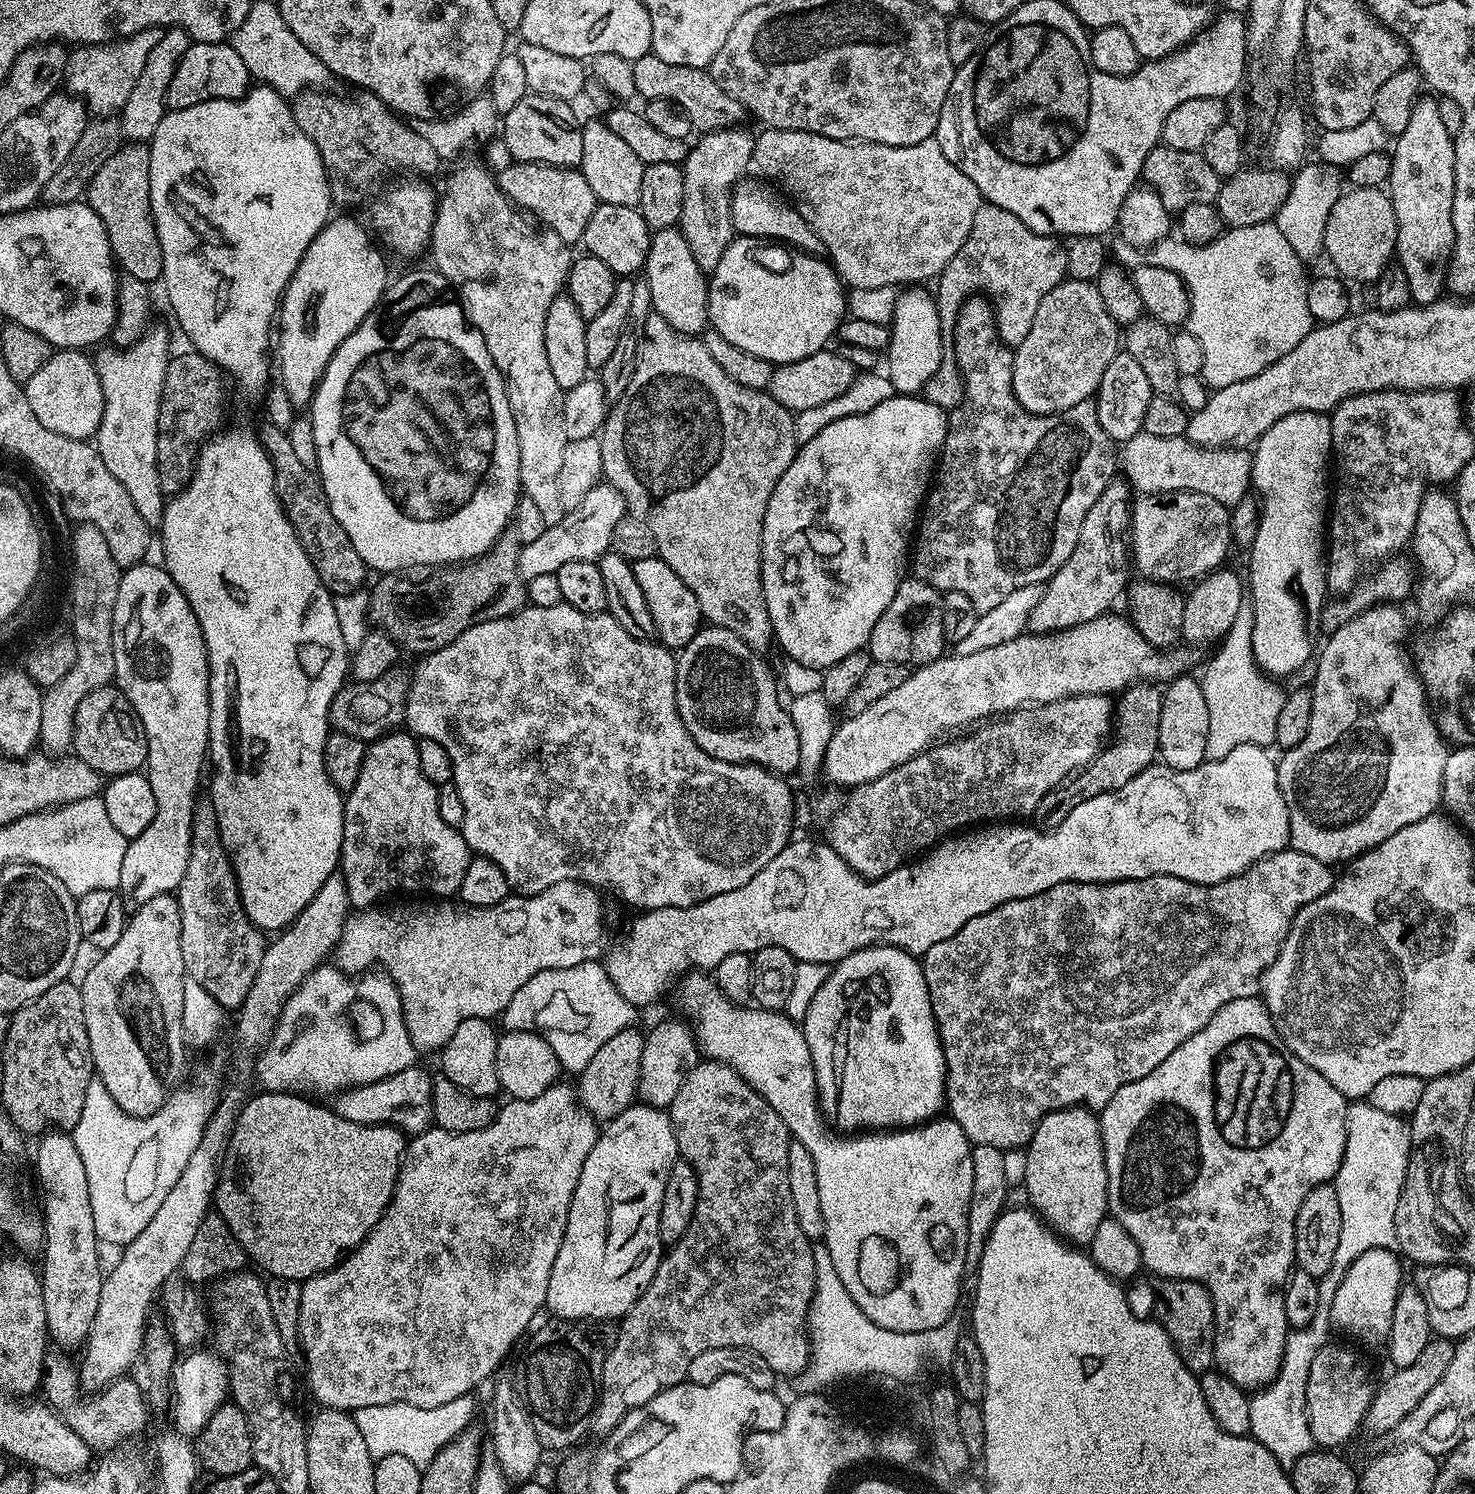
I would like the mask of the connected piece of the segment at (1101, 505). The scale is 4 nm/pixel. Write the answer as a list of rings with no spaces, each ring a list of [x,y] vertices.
[[[1116,478],[1108,483],[1102,490],[1100,497],[1086,510],[1086,518],[1082,518],[1082,530],[1078,530],[1078,542],[1066,558],[1066,562],[1059,568],[1051,578],[1043,585],[1038,604],[1034,610],[1030,610],[1027,631],[1032,634],[1047,634],[1050,632],[1061,632],[1067,628],[1073,628],[1079,624],[1090,622],[1094,618],[1105,615],[1108,608],[1116,599],[1123,597],[1126,592],[1126,579],[1122,573],[1116,569],[1116,556],[1112,553],[1112,536],[1108,533],[1108,523],[1112,520],[1112,508],[1120,508],[1127,498],[1130,488],[1123,479]]]

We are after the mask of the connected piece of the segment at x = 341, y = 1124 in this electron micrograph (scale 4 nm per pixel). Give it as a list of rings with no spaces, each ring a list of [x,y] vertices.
[[[260,1090],[257,1093],[257,1096],[249,1095],[244,1107],[240,1109],[240,1116],[232,1131],[231,1143],[234,1147],[227,1157],[226,1170],[219,1173],[216,1181],[214,1208],[218,1215],[224,1219],[226,1226],[234,1234],[234,1238],[238,1238],[238,1242],[244,1247],[247,1259],[251,1263],[253,1260],[254,1263],[261,1264],[268,1271],[269,1277],[294,1278],[303,1282],[340,1263],[349,1252],[353,1252],[367,1238],[370,1230],[374,1230],[374,1226],[380,1221],[384,1211],[388,1209],[388,1204],[396,1189],[400,1162],[404,1158],[406,1136],[399,1128],[393,1128],[391,1124],[350,1122],[339,1116],[338,1113],[333,1112],[331,1107],[324,1105],[323,1108],[322,1105],[315,1104],[312,1098],[304,1094],[270,1092],[267,1090]]]

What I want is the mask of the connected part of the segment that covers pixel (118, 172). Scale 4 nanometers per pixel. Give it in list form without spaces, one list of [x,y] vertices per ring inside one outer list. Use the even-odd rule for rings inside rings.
[[[144,142],[125,143],[94,174],[88,183],[86,203],[102,218],[108,241],[119,269],[149,284],[159,281],[164,275],[162,246],[158,242],[156,223],[152,217],[150,202],[150,154]]]

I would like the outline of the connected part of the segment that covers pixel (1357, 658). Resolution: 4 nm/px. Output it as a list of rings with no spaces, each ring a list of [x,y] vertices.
[[[1395,603],[1375,604],[1365,612],[1357,612],[1350,620],[1343,621],[1340,627],[1331,633],[1332,637],[1324,644],[1324,649],[1319,649],[1316,664],[1316,677],[1310,681],[1312,689],[1312,709],[1310,710],[1310,727],[1306,730],[1306,738],[1298,742],[1298,746],[1287,749],[1284,757],[1279,757],[1276,773],[1278,786],[1282,790],[1282,798],[1286,802],[1286,810],[1290,814],[1290,834],[1288,835],[1291,847],[1297,848],[1302,854],[1310,854],[1310,858],[1318,858],[1318,862],[1329,866],[1343,865],[1351,862],[1362,853],[1377,848],[1390,834],[1398,834],[1402,826],[1410,826],[1422,818],[1433,815],[1441,807],[1444,795],[1444,771],[1446,758],[1450,748],[1440,735],[1440,729],[1434,716],[1428,713],[1429,697],[1426,695],[1424,685],[1411,659],[1404,657],[1404,648],[1400,643],[1407,634],[1408,620],[1404,617],[1403,607]]]

